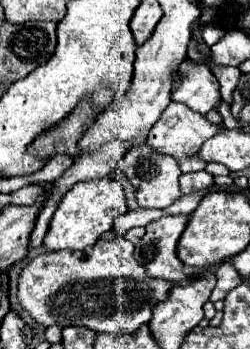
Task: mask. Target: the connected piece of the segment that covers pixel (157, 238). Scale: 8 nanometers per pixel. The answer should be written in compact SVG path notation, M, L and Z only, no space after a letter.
M186 215L162 217L146 225L146 235L136 245L136 261L148 269L148 277L164 281L184 281L186 267L176 257L176 243L188 223Z

